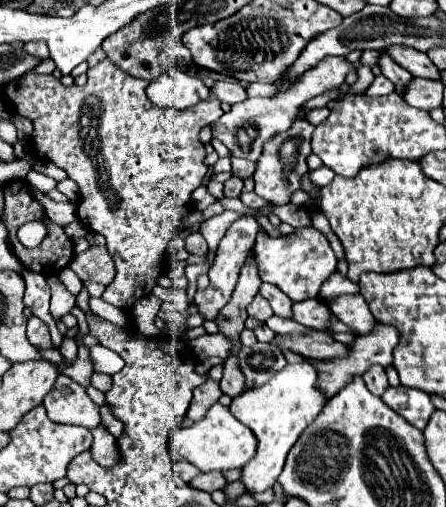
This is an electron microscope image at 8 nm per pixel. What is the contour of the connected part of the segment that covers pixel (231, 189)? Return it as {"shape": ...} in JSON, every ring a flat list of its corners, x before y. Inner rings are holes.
{"shape":[[232,176,228,182,224,182,224,194,226,196,236,198,236,196,242,194,242,188,244,188,244,182,240,178,236,178,236,176]]}

